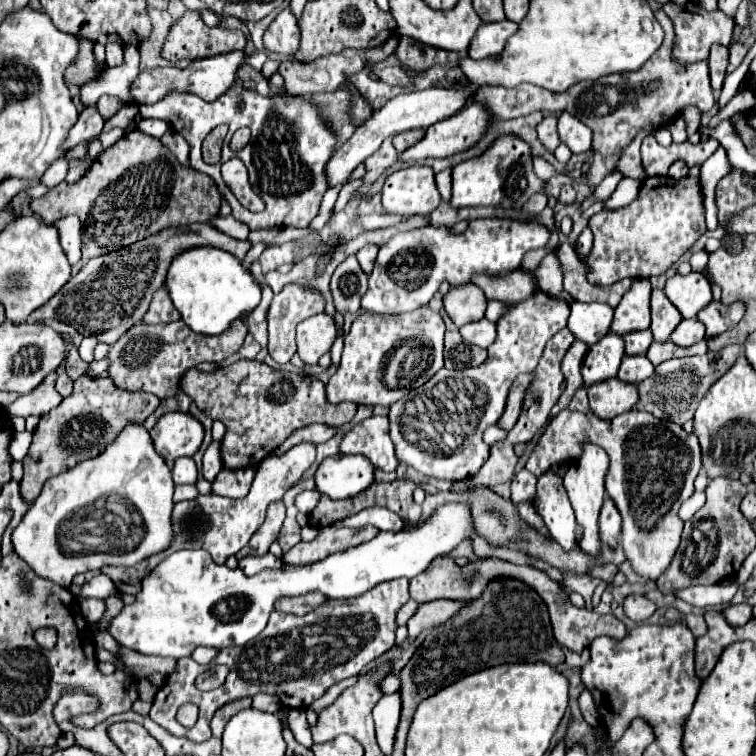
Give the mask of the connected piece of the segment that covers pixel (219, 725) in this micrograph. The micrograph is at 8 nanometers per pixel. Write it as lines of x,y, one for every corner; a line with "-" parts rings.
240,698
240,700
236,700
236,702
226,704
224,708
220,708
220,710
214,714
212,722
210,722
212,736
214,736
214,738
220,738
220,736
222,736
222,730
224,730
224,726
226,726
226,722
228,722
236,712
240,712
240,710
244,710
244,708
250,708
250,704
252,704
252,698

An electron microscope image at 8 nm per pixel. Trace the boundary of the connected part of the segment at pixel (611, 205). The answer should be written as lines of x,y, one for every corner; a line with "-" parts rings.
622,178
616,192
612,194
610,200
606,200
606,208
608,210
616,210
620,206
626,206
630,204
636,196
638,196
638,190
640,190
640,180
634,180
634,178

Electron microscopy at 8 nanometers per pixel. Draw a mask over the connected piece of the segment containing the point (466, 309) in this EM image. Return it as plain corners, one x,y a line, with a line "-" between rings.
472,282
464,286
450,286
450,290
444,294
444,308
452,322
460,328
468,322
484,318
486,296

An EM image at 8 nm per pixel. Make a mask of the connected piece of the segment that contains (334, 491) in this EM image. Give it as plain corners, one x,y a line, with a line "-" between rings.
364,456
326,458
316,470
316,488
332,500
360,494
374,482
374,466

